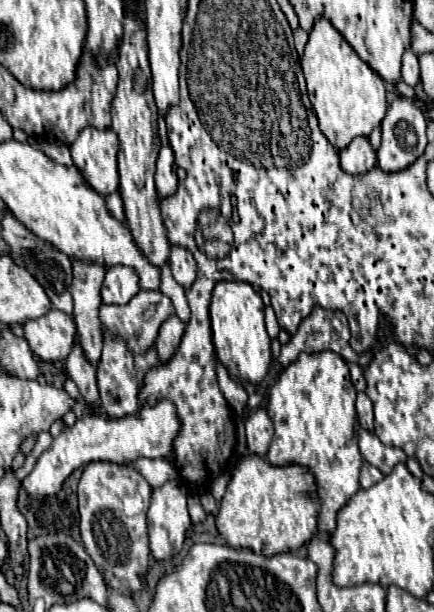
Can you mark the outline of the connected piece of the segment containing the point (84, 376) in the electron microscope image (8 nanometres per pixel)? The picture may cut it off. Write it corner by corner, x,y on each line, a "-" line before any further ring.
78,337
74,339
74,349
66,359
66,369
70,379
78,385
82,397
90,403
98,403
98,387
96,387
96,367
82,357
82,349
78,349

